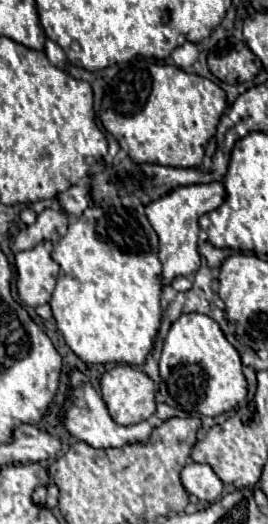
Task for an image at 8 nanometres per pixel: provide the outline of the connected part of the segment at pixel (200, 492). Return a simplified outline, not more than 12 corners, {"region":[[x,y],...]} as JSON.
{"region":[[190,462],[182,486],[198,500],[214,502],[222,480],[208,464]]}

